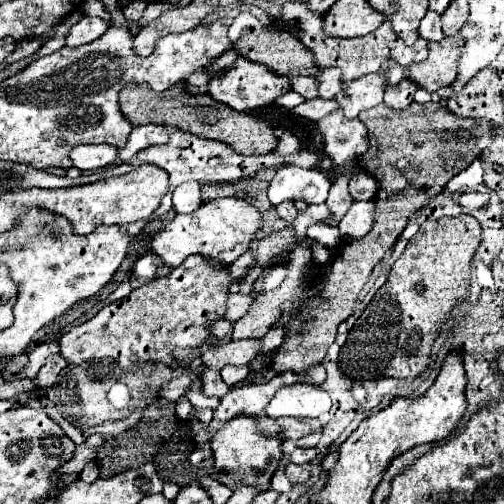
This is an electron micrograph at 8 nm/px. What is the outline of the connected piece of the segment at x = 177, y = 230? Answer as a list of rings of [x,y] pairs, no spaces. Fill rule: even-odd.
[[[217,198],[205,202],[193,214],[177,214],[171,224],[153,238],[153,252],[161,256],[167,266],[179,266],[191,254],[201,254],[221,264],[231,264],[247,252],[261,226],[261,212],[253,204],[239,198]]]

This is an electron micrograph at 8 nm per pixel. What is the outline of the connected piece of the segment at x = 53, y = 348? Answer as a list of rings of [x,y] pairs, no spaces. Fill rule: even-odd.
[[[49,340],[49,342],[43,342],[39,344],[31,354],[29,354],[29,366],[23,368],[19,374],[23,378],[35,378],[39,368],[45,364],[45,360],[51,356],[51,354],[57,354],[59,352],[59,340]]]

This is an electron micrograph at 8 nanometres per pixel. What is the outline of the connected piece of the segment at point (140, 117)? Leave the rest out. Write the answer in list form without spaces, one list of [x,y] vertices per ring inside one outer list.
[[[181,82],[167,92],[155,92],[147,84],[141,84],[141,86],[127,84],[119,94],[119,106],[125,118],[129,118],[133,126],[141,126],[141,124],[175,126],[179,130],[185,130],[203,138],[225,142],[233,146],[235,152],[247,154],[247,156],[269,154],[275,150],[279,142],[273,134],[273,128],[265,120],[253,118],[251,114],[245,114],[245,112],[235,112],[229,106],[223,106],[223,102],[215,102],[209,94],[199,92],[195,86],[187,82]]]

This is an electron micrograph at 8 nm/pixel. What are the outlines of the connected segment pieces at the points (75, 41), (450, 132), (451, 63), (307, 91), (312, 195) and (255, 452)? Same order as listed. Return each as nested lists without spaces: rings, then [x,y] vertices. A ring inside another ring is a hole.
[[[85,16],[81,22],[77,22],[71,28],[71,32],[67,36],[67,48],[75,48],[75,46],[81,46],[81,44],[89,44],[89,42],[97,40],[99,36],[103,36],[107,28],[109,28],[109,24],[105,20]]]
[[[413,102],[407,110],[391,110],[379,104],[361,112],[359,118],[365,122],[371,142],[369,152],[359,158],[359,166],[373,174],[379,182],[375,196],[377,218],[371,232],[361,240],[351,240],[351,244],[343,248],[341,256],[329,264],[327,272],[309,280],[307,286],[301,286],[301,280],[303,270],[311,262],[311,248],[305,244],[293,248],[287,262],[275,264],[278,268],[272,266],[268,269],[261,294],[254,297],[249,312],[233,326],[233,340],[259,338],[265,336],[273,322],[277,322],[283,314],[289,314],[285,342],[273,358],[273,368],[277,372],[291,370],[295,374],[303,374],[307,368],[325,358],[335,340],[337,326],[353,314],[361,288],[373,268],[383,260],[385,252],[405,230],[409,222],[407,216],[431,202],[455,174],[481,156],[495,136],[495,126],[491,122],[457,118],[437,102],[429,102],[425,106]],[[311,310],[315,310],[315,318],[309,318]]]
[[[461,34],[443,38],[441,42],[429,42],[429,58],[409,66],[407,78],[427,92],[451,86],[457,80],[461,48],[463,48]]]
[[[289,76],[289,82],[293,84],[293,90],[299,92],[305,98],[317,98],[317,76]]]
[[[283,166],[277,170],[269,186],[269,200],[273,206],[283,200],[325,202],[331,182],[319,170],[307,170],[299,166]]]
[[[239,414],[239,416],[227,420],[225,424],[221,424],[211,440],[211,450],[215,454],[213,476],[229,488],[259,486],[259,488],[267,490],[271,484],[271,476],[275,474],[279,460],[283,456],[281,444],[283,444],[281,438],[265,436],[257,428],[257,420],[253,416]]]

